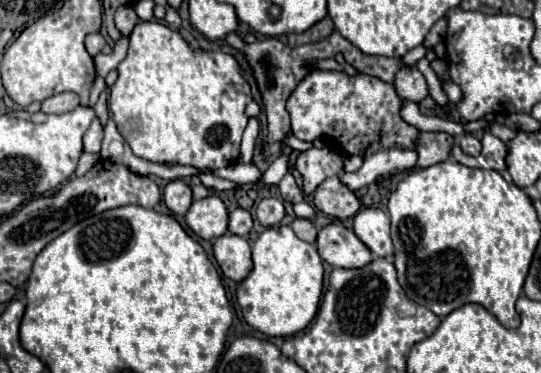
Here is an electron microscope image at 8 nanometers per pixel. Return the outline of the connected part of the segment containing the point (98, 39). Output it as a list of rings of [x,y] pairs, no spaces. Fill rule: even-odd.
[[[90,33],[90,35],[86,37],[86,51],[88,51],[92,57],[96,57],[96,55],[104,49],[104,45],[106,45],[106,41],[104,41],[104,37],[102,37],[100,33]]]

